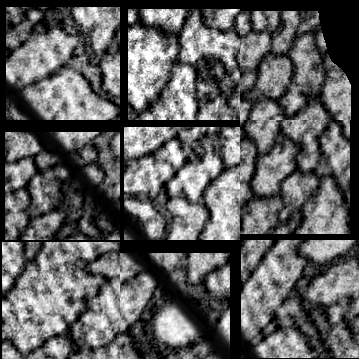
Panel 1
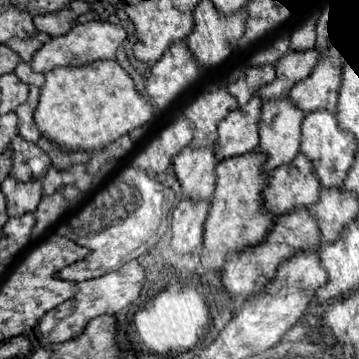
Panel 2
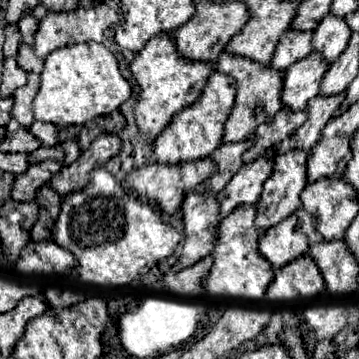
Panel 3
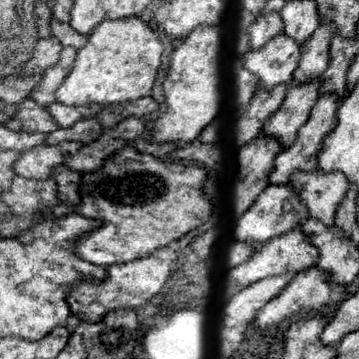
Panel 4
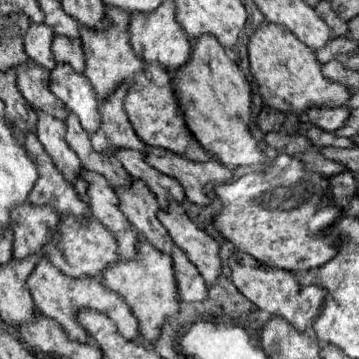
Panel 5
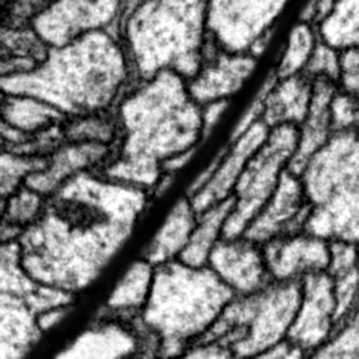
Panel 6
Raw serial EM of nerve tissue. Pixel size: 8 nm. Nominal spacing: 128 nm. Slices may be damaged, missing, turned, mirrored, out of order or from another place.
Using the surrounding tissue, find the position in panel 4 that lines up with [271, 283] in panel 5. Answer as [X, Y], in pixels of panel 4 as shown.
[120, 272]

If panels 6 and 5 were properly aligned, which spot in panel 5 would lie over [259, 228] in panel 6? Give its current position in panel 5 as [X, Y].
[82, 232]

